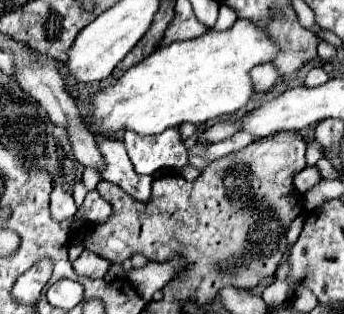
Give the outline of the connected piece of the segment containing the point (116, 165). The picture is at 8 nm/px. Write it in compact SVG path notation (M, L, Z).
M98 138L96 142L106 162L106 168L102 170L102 178L120 186L132 198L146 202L150 198L154 176L138 176L134 172L134 166L126 154L124 142L112 140L112 138Z

